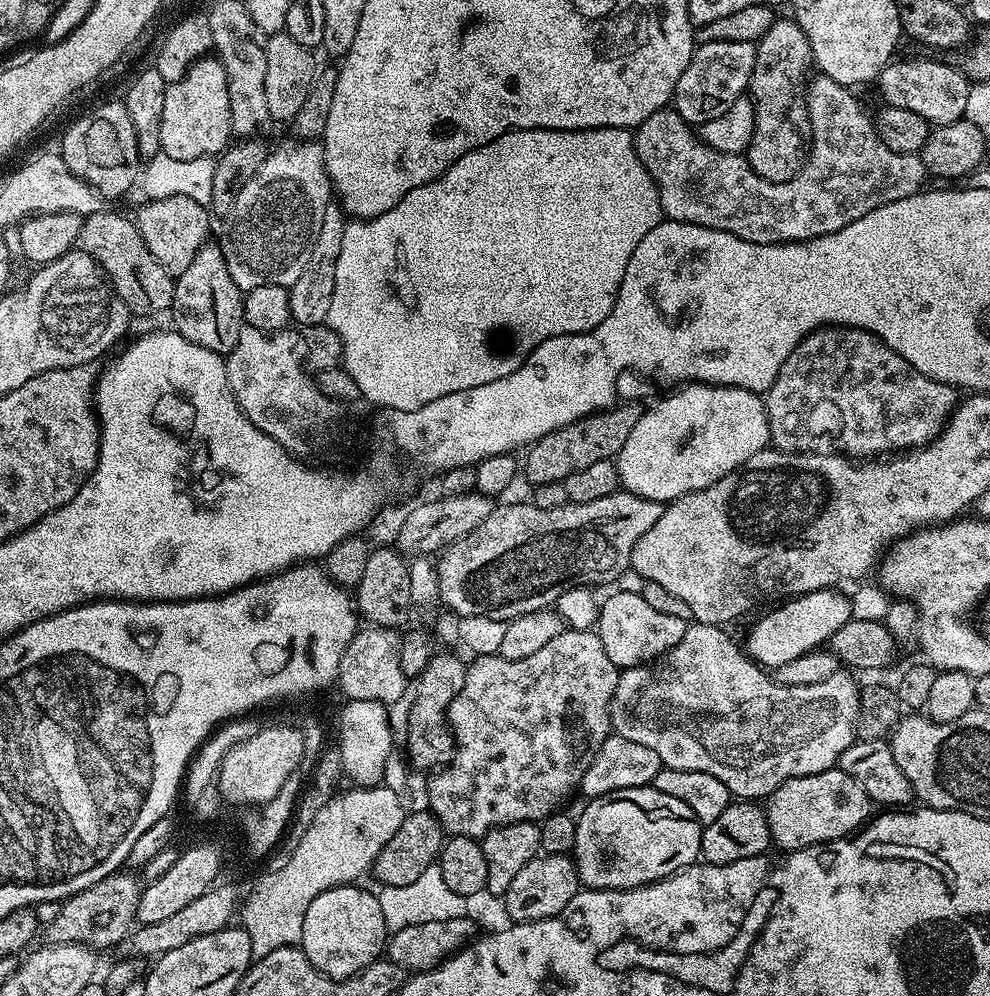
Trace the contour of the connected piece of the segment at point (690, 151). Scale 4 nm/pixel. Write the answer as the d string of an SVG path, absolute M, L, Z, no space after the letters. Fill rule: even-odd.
M816 74L808 81L808 113L812 127L812 146L804 169L792 180L781 184L770 182L755 172L741 154L726 154L714 150L700 139L693 125L685 122L669 106L650 114L646 122L634 129L636 153L649 174L660 195L660 210L667 219L686 222L694 226L706 226L710 230L722 230L734 234L746 242L755 244L793 244L803 240L822 238L858 222L870 210L898 202L898 198L910 198L925 187L924 162L919 155L898 154L890 150L878 138L876 125L871 115L864 113L856 101L851 87L834 82L834 78Z

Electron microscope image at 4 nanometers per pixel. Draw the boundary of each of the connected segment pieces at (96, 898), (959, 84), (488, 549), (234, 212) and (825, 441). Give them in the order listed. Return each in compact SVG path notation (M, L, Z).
M131 871L111 872L94 886L74 893L61 903L54 922L46 925L47 943L49 945L87 944L93 950L112 948L115 944L116 947L123 945L124 941L128 939L129 932L137 923L136 911L141 891L141 881Z
M916 56L913 60L900 59L889 60L878 77L880 94L887 107L922 114L922 118L926 118L932 126L953 124L964 119L966 101L972 84L957 65L955 68L952 64L943 64L940 60L927 60L924 56Z
M623 490L606 498L598 498L595 502L569 502L558 506L558 510L542 510L531 502L493 507L490 518L486 518L478 530L449 544L439 553L435 561L439 603L456 612L457 617L484 615L505 622L531 612L551 609L560 596L571 588L608 584L618 579L624 571L627 573L638 538L642 538L642 534L646 534L646 530L650 530L658 518L662 518L664 510L665 505L661 501L647 500Z
M291 139L269 151L258 174L254 174L254 178L250 178L250 182L238 190L234 206L230 206L228 215L222 220L224 229L220 232L218 243L226 258L226 270L230 270L230 278L234 278L243 293L254 290L254 286L282 286L289 289L294 282L298 282L302 270L306 270L306 262L310 262L310 250L314 250L314 242L318 242L318 230L322 230L326 206L334 196L332 180L324 161L323 143Z
M825 326L816 329L782 362L778 378L763 397L771 447L782 452L843 454L849 458L876 458L893 450L923 448L944 428L958 403L957 389L910 366L874 334L861 328Z

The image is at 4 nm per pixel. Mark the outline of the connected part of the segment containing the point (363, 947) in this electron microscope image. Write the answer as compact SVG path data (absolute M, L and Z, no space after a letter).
M341 886L318 894L318 898L310 902L310 910L306 910L302 922L302 938L299 947L303 948L306 958L310 958L310 962L318 971L335 980L356 976L366 966L381 959L390 935L386 926L386 918L382 918L382 906L378 906L375 891L367 892L364 888L356 887L360 886Z

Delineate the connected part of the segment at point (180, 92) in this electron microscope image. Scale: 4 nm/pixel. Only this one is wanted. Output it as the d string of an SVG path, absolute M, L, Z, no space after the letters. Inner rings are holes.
M217 58L197 60L178 82L169 84L162 102L160 150L170 158L217 157L233 139L228 75Z

